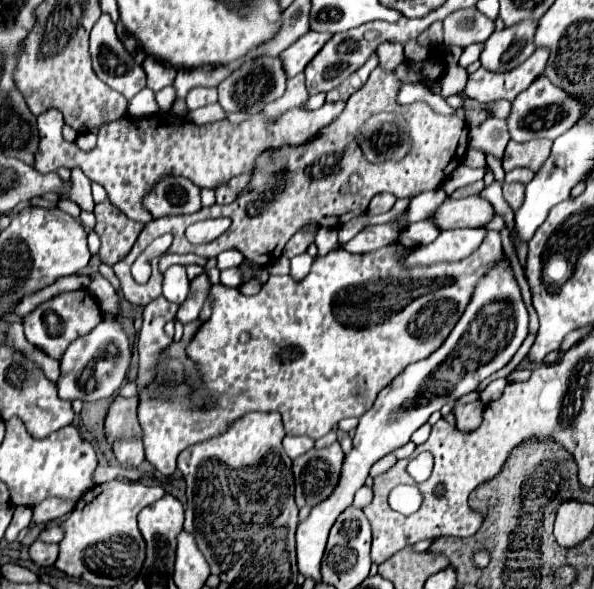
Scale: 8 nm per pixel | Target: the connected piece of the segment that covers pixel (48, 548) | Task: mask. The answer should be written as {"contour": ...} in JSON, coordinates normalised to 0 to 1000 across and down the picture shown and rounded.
{"contour":[[[56,920],[49,930],[49,947],[66,958],[66,961],[86,961],[96,951],[96,924],[79,924],[79,920]]]}

